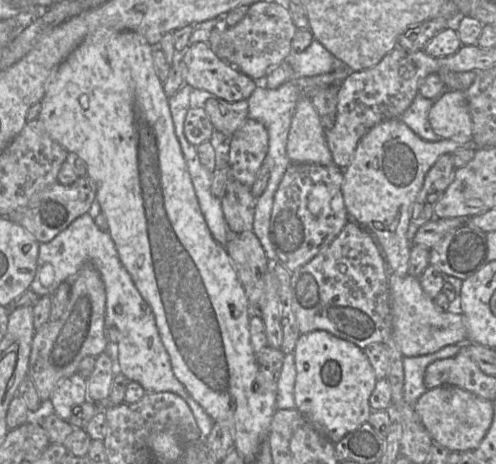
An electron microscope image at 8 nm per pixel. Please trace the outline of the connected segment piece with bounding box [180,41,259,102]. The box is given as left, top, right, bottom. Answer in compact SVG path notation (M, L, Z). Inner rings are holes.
M208 42L190 44L180 53L184 83L194 89L209 92L228 102L247 100L259 82L240 72L235 67L220 59L210 48Z

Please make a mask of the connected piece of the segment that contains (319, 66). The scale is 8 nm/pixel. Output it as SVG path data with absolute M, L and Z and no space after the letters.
M318 40L302 52L291 51L286 61L291 65L295 77L312 77L326 74L341 63Z

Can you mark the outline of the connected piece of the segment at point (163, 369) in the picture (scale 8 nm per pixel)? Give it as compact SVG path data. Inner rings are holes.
M89 213L76 218L51 241L39 244L36 274L29 289L40 297L52 295L65 281L71 286L75 275L86 262L95 266L105 286L105 337L108 341L107 345L109 345L109 341L117 344L120 371L130 381L139 383L146 393L172 392L180 396L189 406L200 430L201 438L206 439L212 430L214 421L175 377L169 355L159 336L151 307L142 298L131 276L120 261L110 233L100 230ZM118 305L122 307L121 314L115 311L115 307Z

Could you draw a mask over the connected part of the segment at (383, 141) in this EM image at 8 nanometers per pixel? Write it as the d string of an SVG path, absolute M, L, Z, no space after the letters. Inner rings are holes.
M400 118L382 121L359 141L350 164L343 169L341 185L344 204L354 221L367 229L382 247L389 272L408 274L411 243L407 238L411 207L426 173L443 154L459 148L477 148L473 140L457 142L441 138L427 141L414 133Z

